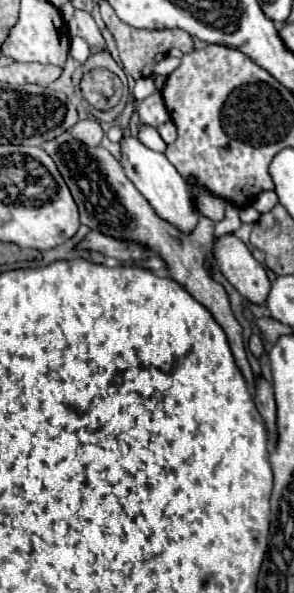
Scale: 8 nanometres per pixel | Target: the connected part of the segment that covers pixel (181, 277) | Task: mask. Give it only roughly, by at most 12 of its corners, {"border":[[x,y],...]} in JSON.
{"border":[[47,141],[83,225],[159,255],[209,309],[255,393],[241,325],[203,267],[215,221],[179,235],[107,149]]}

